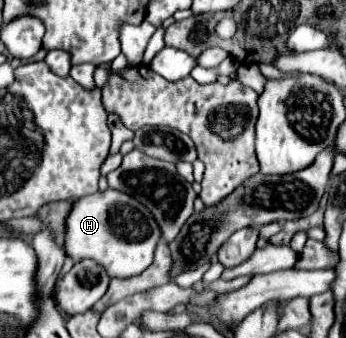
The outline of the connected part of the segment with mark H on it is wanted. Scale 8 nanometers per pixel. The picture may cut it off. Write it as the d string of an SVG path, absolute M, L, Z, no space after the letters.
M107 188L105 192L95 192L91 196L83 196L73 202L71 212L65 220L65 246L63 248L65 248L65 254L73 262L81 262L89 258L95 264L99 264L111 278L131 278L151 266L153 252L159 240L161 240L159 226L155 224L151 212L143 204L139 204L135 198L131 198L129 194Z

